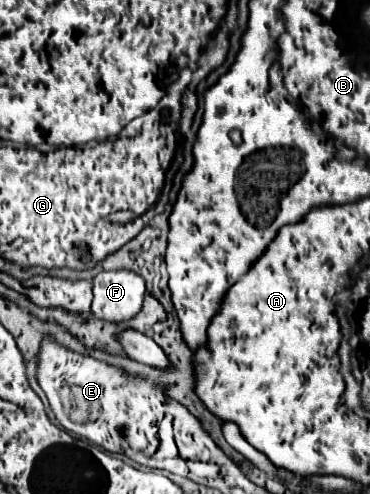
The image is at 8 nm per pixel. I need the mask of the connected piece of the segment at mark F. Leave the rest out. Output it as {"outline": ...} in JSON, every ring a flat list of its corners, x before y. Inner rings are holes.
{"outline":[[103,271,93,279,93,315,109,323,133,319,143,307,145,281,133,271]]}

